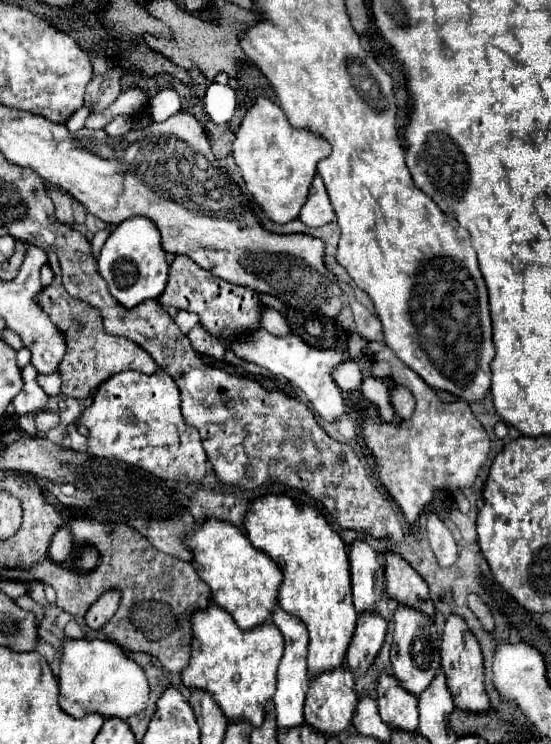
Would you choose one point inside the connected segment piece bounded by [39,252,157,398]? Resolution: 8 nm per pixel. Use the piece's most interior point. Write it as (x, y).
(92, 356)

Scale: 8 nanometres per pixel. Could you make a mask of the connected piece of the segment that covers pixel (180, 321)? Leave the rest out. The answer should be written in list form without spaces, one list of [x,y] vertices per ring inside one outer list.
[[[179,310],[179,312],[177,312],[177,316],[175,316],[173,320],[175,320],[175,324],[179,326],[179,330],[181,330],[183,334],[189,334],[189,330],[199,322],[199,318],[197,318],[195,314],[185,312],[185,310]]]

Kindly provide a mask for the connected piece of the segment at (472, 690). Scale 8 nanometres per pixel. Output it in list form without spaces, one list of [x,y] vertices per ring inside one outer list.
[[[449,616],[443,630],[441,644],[441,670],[447,678],[447,688],[453,696],[453,704],[465,712],[489,712],[489,696],[483,686],[483,656],[475,636],[469,632],[461,616]]]

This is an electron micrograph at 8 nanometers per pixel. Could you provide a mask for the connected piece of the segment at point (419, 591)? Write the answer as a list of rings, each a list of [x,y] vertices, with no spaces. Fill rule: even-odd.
[[[391,552],[385,556],[385,592],[399,604],[417,608],[425,616],[435,616],[427,582],[401,556]]]

